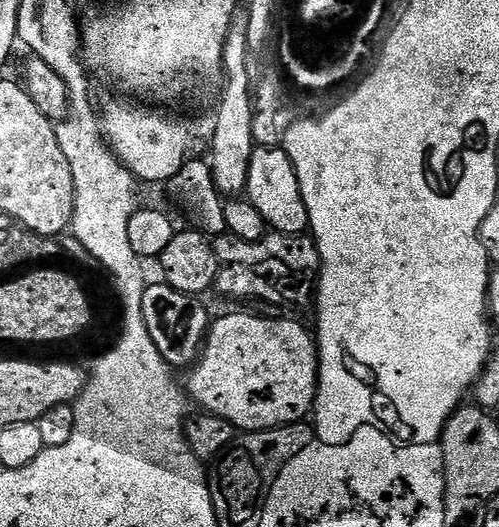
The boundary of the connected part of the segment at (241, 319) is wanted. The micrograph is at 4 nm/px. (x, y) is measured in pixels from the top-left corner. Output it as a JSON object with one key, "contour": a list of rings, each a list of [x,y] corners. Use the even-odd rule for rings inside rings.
{"contour":[[[225,315],[222,319],[214,318],[209,325],[209,334],[205,336],[205,345],[201,348],[201,357],[193,364],[189,375],[189,387],[187,383],[187,395],[190,400],[198,403],[198,408],[204,409],[210,415],[218,415],[227,421],[241,433],[254,431],[273,431],[277,427],[288,427],[300,424],[300,419],[310,418],[313,404],[317,402],[317,374],[321,358],[317,356],[317,341],[312,330],[309,331],[301,323],[293,319],[268,319],[265,315]]]}

